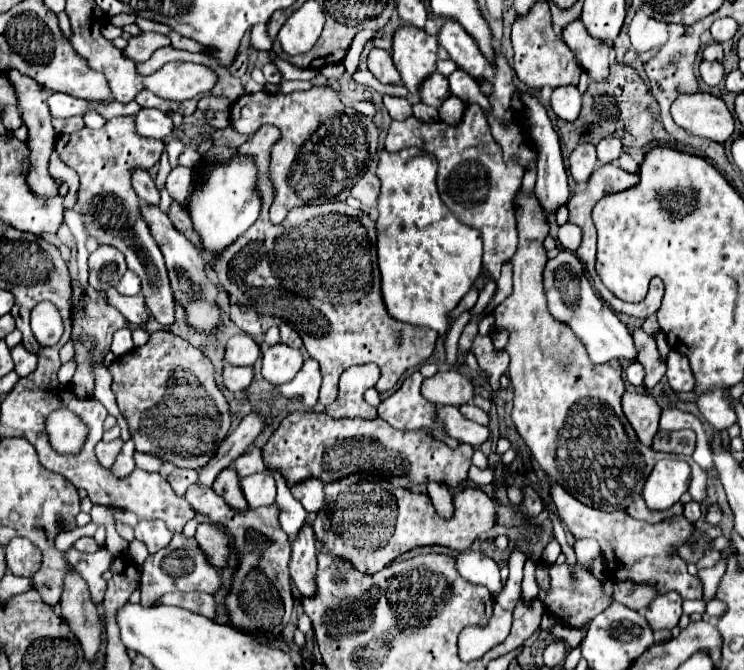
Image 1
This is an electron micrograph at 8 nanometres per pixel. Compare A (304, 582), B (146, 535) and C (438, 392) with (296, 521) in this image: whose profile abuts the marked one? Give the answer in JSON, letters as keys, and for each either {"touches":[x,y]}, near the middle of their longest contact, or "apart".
{"A":{"touches":[301,530]},"B":"apart","C":"apart"}

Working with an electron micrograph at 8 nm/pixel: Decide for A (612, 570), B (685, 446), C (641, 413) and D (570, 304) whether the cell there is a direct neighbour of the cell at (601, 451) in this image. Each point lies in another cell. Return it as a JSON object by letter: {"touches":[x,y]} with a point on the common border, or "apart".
{"A":{"touches":[584,503]},"B":{"touches":[659,451]},"C":{"touches":[630,423]},"D":{"touches":[569,326]}}

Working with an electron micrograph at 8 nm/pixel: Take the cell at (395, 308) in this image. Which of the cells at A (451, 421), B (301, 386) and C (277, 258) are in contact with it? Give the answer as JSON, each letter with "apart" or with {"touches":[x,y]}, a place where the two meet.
{"A":"apart","B":"apart","C":{"touches":[380,290]}}

